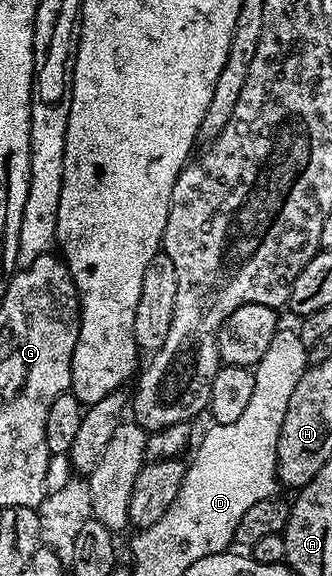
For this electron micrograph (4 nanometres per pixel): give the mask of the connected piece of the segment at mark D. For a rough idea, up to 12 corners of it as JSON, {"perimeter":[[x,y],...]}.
{"perimeter":[[268,342],[252,398],[197,441],[173,517],[198,516],[202,552],[277,497],[278,439],[308,349]]}

